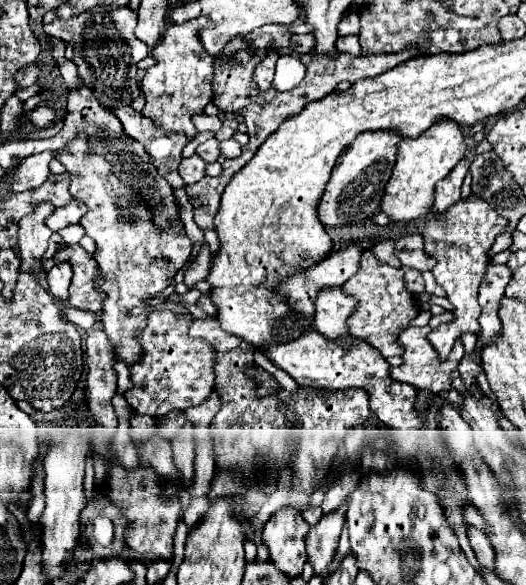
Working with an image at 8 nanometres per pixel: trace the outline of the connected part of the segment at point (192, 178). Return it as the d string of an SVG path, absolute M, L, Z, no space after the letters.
M192 156L192 158L184 158L178 166L178 172L182 176L182 180L186 184L194 184L198 180L204 178L204 168L206 168L206 162L200 158L200 156Z

